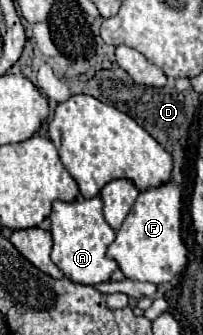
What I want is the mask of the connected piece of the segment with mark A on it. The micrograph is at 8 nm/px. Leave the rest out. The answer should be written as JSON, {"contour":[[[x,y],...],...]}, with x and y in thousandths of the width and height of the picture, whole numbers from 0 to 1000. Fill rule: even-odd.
{"contour":[[[458,585],[438,597],[360,597],[310,603],[271,597],[251,627],[251,699],[261,699],[261,752],[251,776],[310,806],[310,818],[389,848],[468,854],[547,830],[576,782],[527,770],[527,734],[567,716],[567,687],[507,651],[507,597],[498,585]]]}

